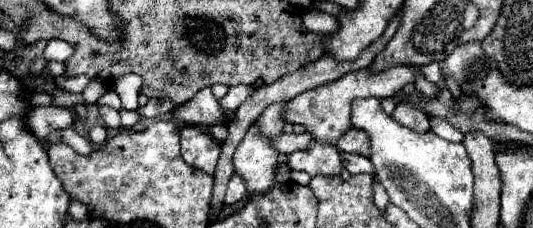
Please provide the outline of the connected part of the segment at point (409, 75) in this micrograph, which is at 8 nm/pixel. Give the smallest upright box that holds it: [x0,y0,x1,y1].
[283,65,415,145]

